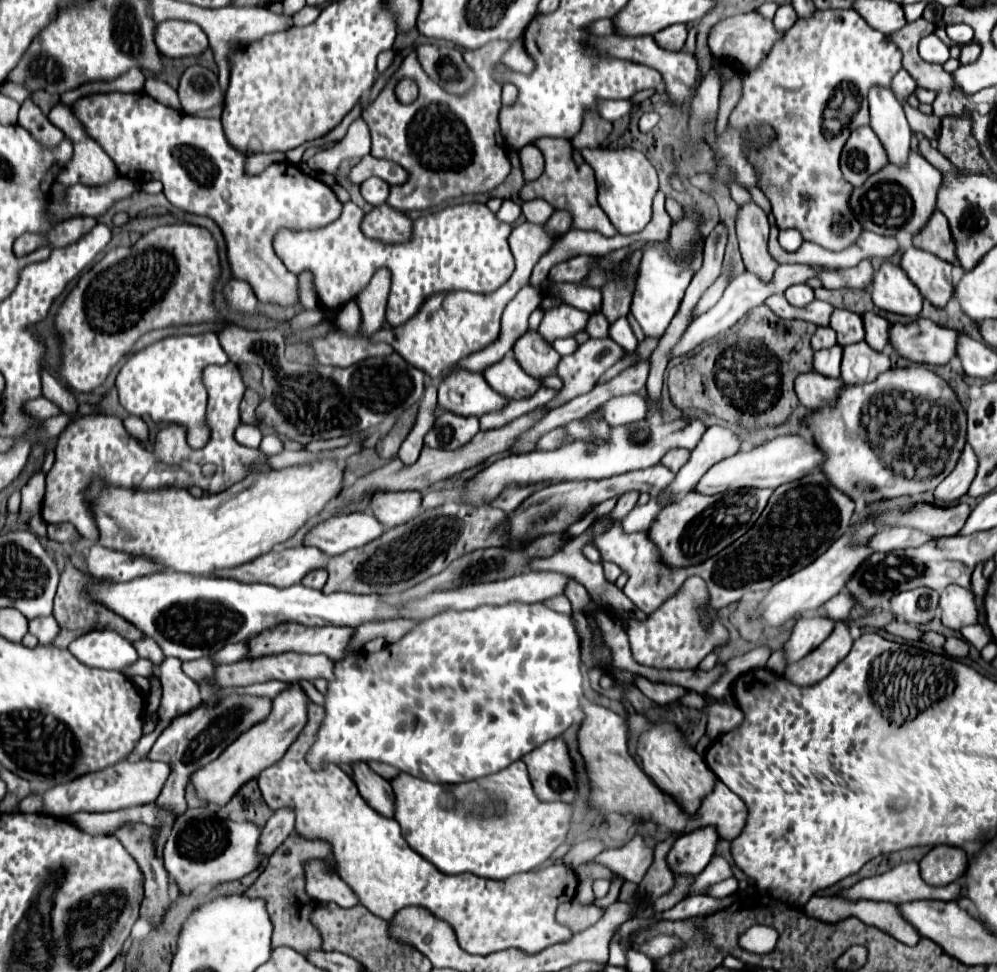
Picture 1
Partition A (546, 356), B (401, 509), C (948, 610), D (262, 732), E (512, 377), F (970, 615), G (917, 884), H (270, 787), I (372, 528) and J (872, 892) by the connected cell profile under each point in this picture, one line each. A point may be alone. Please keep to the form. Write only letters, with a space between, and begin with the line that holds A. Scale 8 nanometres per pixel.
A
B
C F
D
E
G J
H
I

